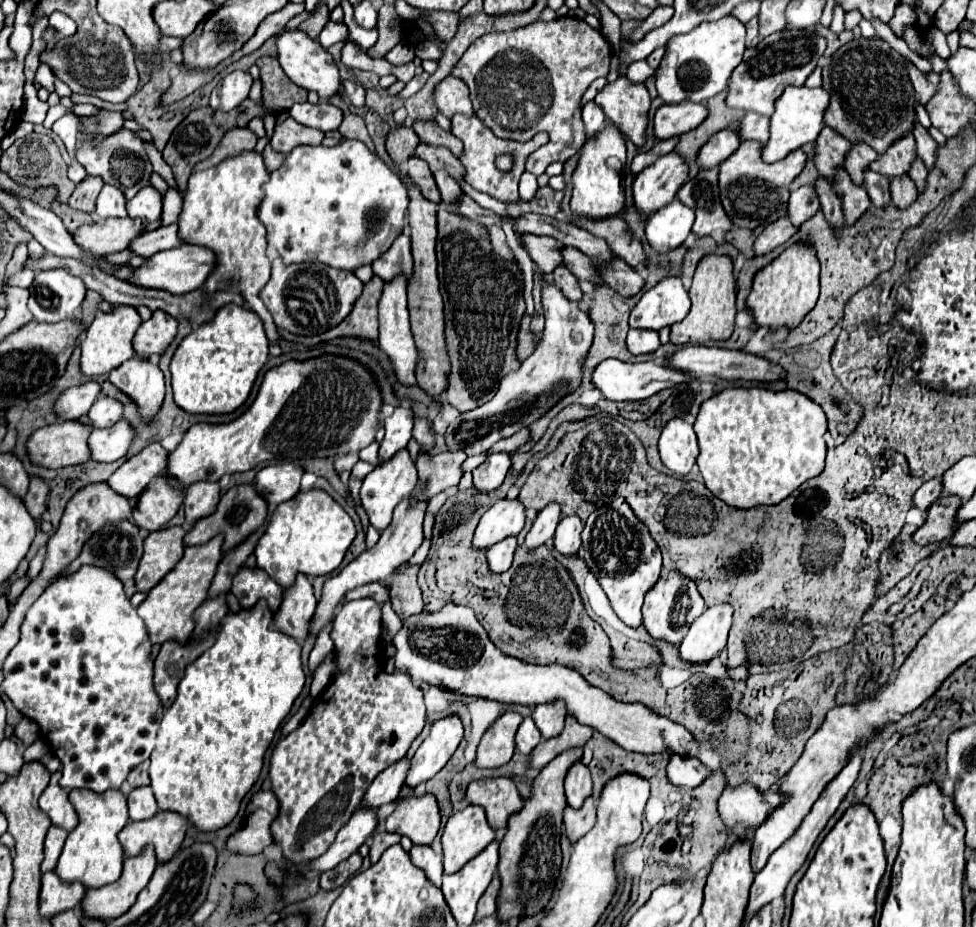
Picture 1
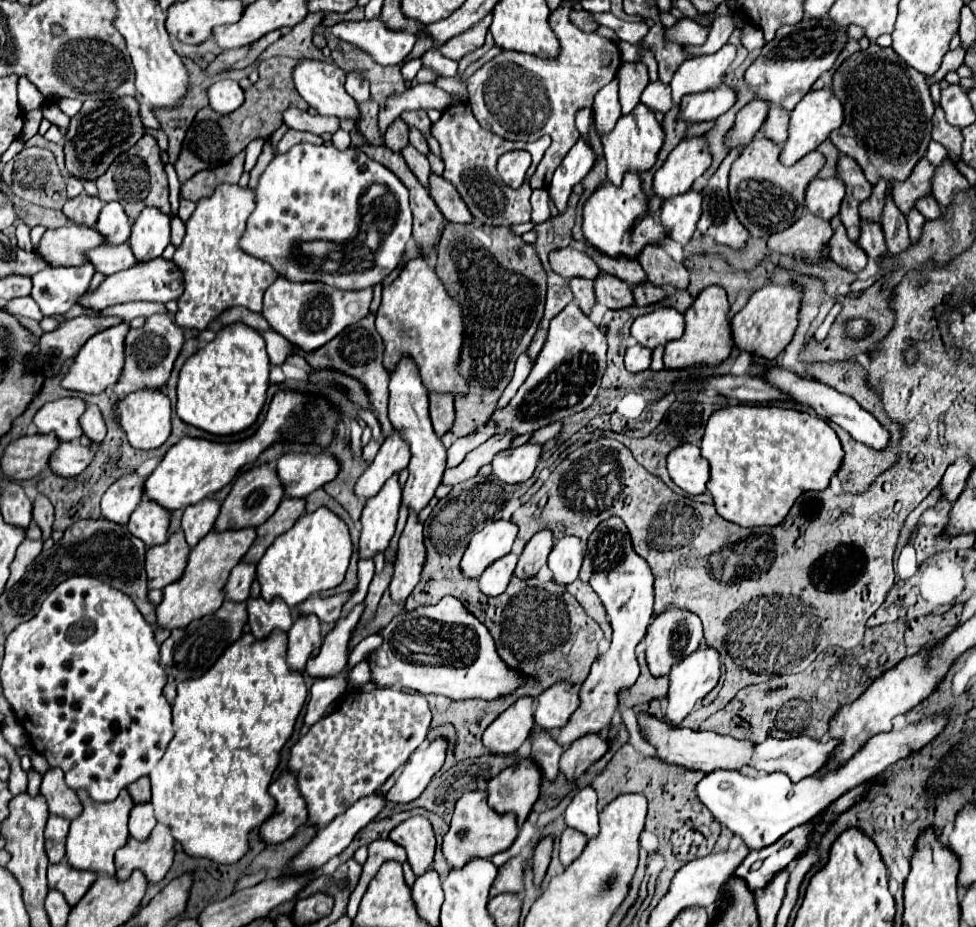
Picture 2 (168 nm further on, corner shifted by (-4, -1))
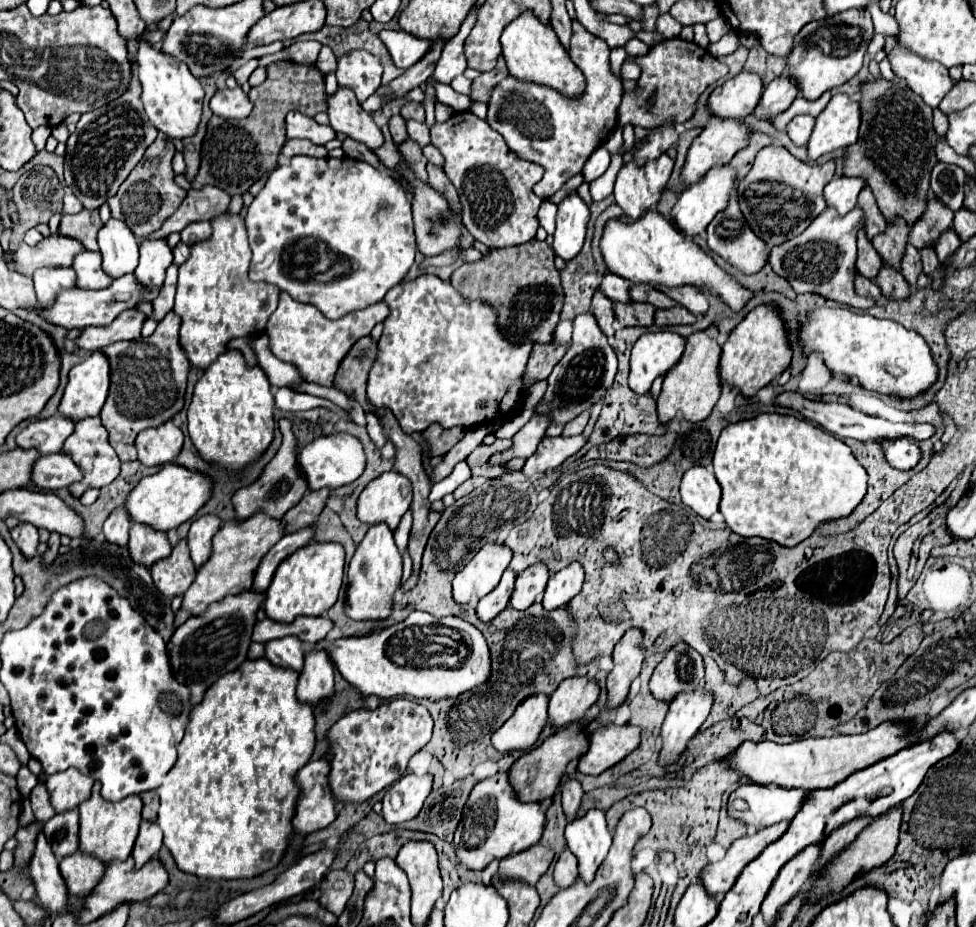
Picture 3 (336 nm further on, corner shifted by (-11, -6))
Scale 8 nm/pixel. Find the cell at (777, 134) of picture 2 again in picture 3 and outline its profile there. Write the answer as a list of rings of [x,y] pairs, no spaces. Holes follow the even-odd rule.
[[[800,114],[800,116],[794,116],[786,128],[790,140],[796,144],[796,146],[806,146],[810,134],[812,134],[812,126],[814,126],[814,118],[812,116],[806,116],[806,114]]]

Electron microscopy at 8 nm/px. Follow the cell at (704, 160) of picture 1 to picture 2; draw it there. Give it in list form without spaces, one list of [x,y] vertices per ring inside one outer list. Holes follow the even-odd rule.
[[[753,99],[749,101],[735,119],[735,127],[729,131],[727,135],[727,145],[739,147],[739,145],[747,145],[751,143],[751,139],[755,137],[755,133],[761,129],[763,121],[767,119],[769,113],[769,103],[763,99]]]

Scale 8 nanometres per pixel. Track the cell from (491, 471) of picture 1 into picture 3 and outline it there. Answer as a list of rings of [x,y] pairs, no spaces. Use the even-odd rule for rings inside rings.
[[[582,434],[578,436],[558,436],[558,438],[544,438],[540,440],[540,448],[526,460],[522,466],[524,476],[532,476],[536,472],[546,472],[548,468],[560,466],[566,458],[576,454],[584,446],[586,438]]]

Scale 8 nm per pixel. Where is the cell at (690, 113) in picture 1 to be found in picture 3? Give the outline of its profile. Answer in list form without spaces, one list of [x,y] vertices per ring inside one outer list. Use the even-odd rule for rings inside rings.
[[[740,72],[736,78],[714,88],[708,98],[708,110],[718,118],[744,118],[756,108],[762,90],[764,86],[758,74]]]

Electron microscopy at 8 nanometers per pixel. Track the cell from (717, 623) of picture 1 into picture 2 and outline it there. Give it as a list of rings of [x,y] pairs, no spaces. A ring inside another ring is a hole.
[[[701,645],[689,659],[683,659],[681,663],[673,665],[673,671],[669,673],[669,693],[667,693],[667,707],[665,717],[671,725],[681,725],[681,721],[699,707],[703,697],[717,685],[719,681],[719,653],[711,651],[711,647]]]

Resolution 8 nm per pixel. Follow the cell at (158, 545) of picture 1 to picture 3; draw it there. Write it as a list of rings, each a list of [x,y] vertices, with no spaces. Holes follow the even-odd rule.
[[[182,538],[170,552],[168,558],[158,560],[156,564],[150,566],[152,578],[156,588],[164,594],[164,596],[180,596],[184,594],[190,584],[194,582],[196,576],[196,566],[190,560],[190,552],[188,552],[188,542]]]

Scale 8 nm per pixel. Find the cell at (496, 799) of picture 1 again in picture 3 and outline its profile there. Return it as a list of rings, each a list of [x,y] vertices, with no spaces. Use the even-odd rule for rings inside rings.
[[[570,724],[568,728],[560,728],[546,742],[542,742],[532,752],[528,752],[520,760],[516,760],[512,764],[512,768],[508,770],[508,778],[516,792],[516,798],[520,802],[544,802],[544,800],[552,798],[560,778],[566,774],[568,762],[574,758],[580,758],[586,752],[586,748],[588,748],[588,736],[582,726]]]

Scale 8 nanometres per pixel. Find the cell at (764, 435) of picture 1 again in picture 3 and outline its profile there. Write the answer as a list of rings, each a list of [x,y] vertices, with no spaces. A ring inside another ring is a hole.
[[[758,414],[758,416],[750,418],[750,420],[740,420],[740,422],[728,424],[724,428],[724,432],[720,434],[720,440],[716,444],[716,452],[714,452],[714,474],[716,474],[718,484],[722,486],[720,512],[724,514],[726,526],[732,532],[740,534],[740,536],[760,536],[760,538],[766,538],[766,540],[774,540],[774,542],[778,542],[782,546],[796,546],[800,540],[808,538],[818,524],[828,522],[832,518],[848,516],[860,504],[860,500],[864,498],[864,494],[866,494],[866,482],[868,482],[866,470],[858,464],[858,460],[854,458],[852,450],[842,440],[838,440],[832,434],[826,434],[826,430],[822,430],[820,426],[814,426],[814,424],[810,424],[806,420],[800,420],[800,418],[792,416],[792,414]]]

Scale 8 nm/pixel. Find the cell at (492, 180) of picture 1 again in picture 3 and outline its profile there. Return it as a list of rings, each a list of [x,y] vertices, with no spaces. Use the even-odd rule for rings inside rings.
[[[468,110],[454,112],[454,116],[442,124],[436,122],[432,126],[430,134],[432,134],[432,144],[442,152],[442,156],[446,160],[442,170],[446,172],[446,176],[458,190],[458,196],[462,202],[462,222],[470,230],[470,234],[490,248],[516,246],[516,244],[532,240],[538,230],[536,214],[542,204],[542,200],[532,192],[532,186],[542,178],[544,168],[540,168],[540,164],[532,164],[532,162],[516,156],[516,152],[512,152],[508,148],[506,140],[498,132],[494,132],[486,124],[486,120],[480,120],[476,114],[472,114]]]

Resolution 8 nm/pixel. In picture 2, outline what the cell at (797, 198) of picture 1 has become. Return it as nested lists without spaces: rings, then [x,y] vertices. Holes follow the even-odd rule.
[[[835,175],[829,179],[813,179],[807,187],[807,209],[823,219],[833,219],[839,215],[841,201],[845,197],[845,183]]]

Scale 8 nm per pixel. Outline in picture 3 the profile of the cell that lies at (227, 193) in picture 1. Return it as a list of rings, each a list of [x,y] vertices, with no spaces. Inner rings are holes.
[[[224,212],[220,216],[214,216],[210,224],[212,224],[212,236],[204,242],[192,244],[190,258],[180,266],[176,304],[174,304],[174,312],[182,318],[180,344],[186,350],[190,364],[196,368],[208,368],[226,350],[226,344],[230,338],[244,338],[248,334],[262,334],[270,314],[278,306],[278,294],[280,294],[280,290],[274,284],[252,282],[248,278],[250,244],[248,244],[248,232],[244,228],[244,216]]]

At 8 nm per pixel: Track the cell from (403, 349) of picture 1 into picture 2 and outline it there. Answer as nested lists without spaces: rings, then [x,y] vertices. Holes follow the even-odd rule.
[[[403,357],[397,365],[397,371],[391,375],[389,383],[389,421],[399,431],[403,441],[409,445],[411,451],[411,463],[409,463],[409,479],[403,489],[403,503],[407,507],[413,507],[415,511],[421,511],[429,499],[435,495],[435,489],[441,483],[443,471],[445,471],[445,447],[441,445],[441,439],[433,435],[433,427],[429,423],[429,397],[427,391],[417,375],[417,365]]]

